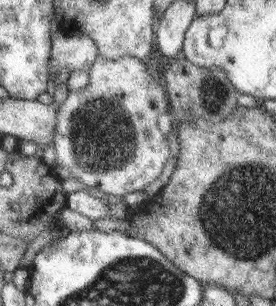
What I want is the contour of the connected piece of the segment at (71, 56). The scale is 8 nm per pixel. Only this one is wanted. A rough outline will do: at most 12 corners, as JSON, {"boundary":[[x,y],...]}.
{"boundary":[[53,35],[49,72],[90,70],[97,57],[89,36]]}

